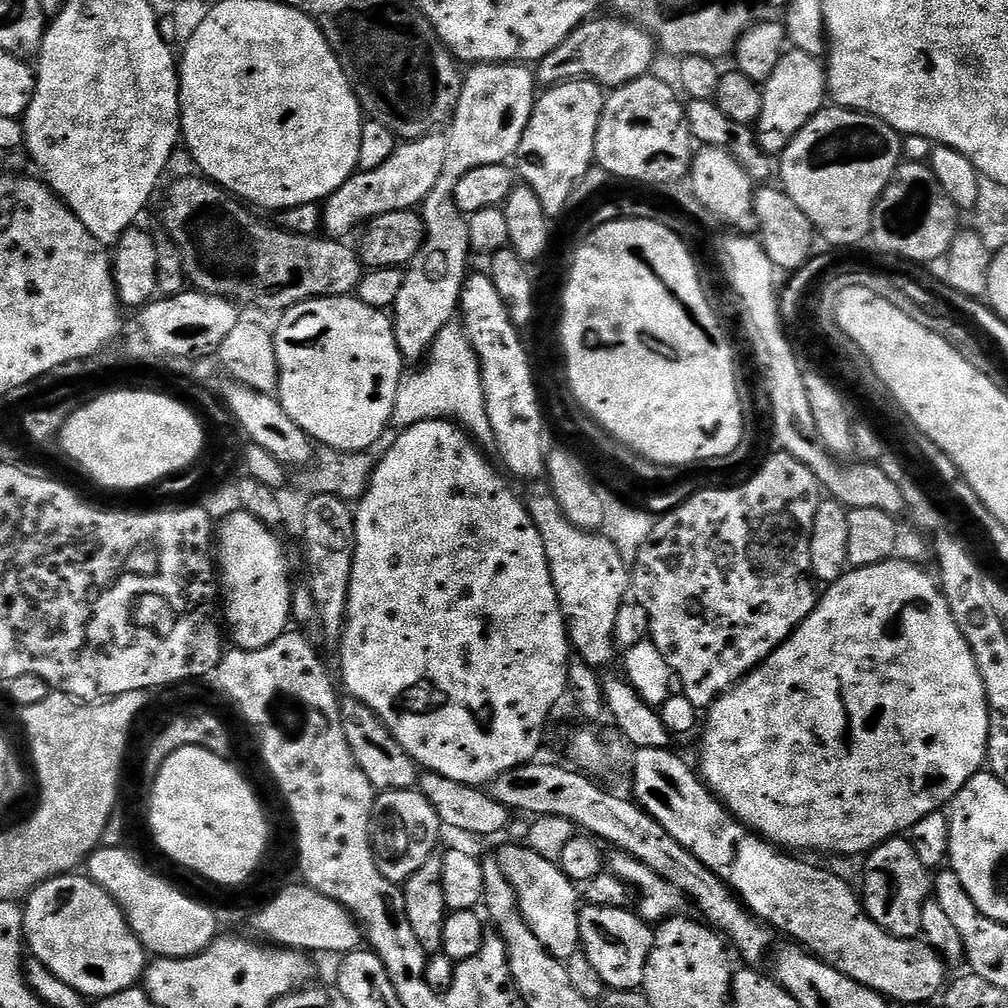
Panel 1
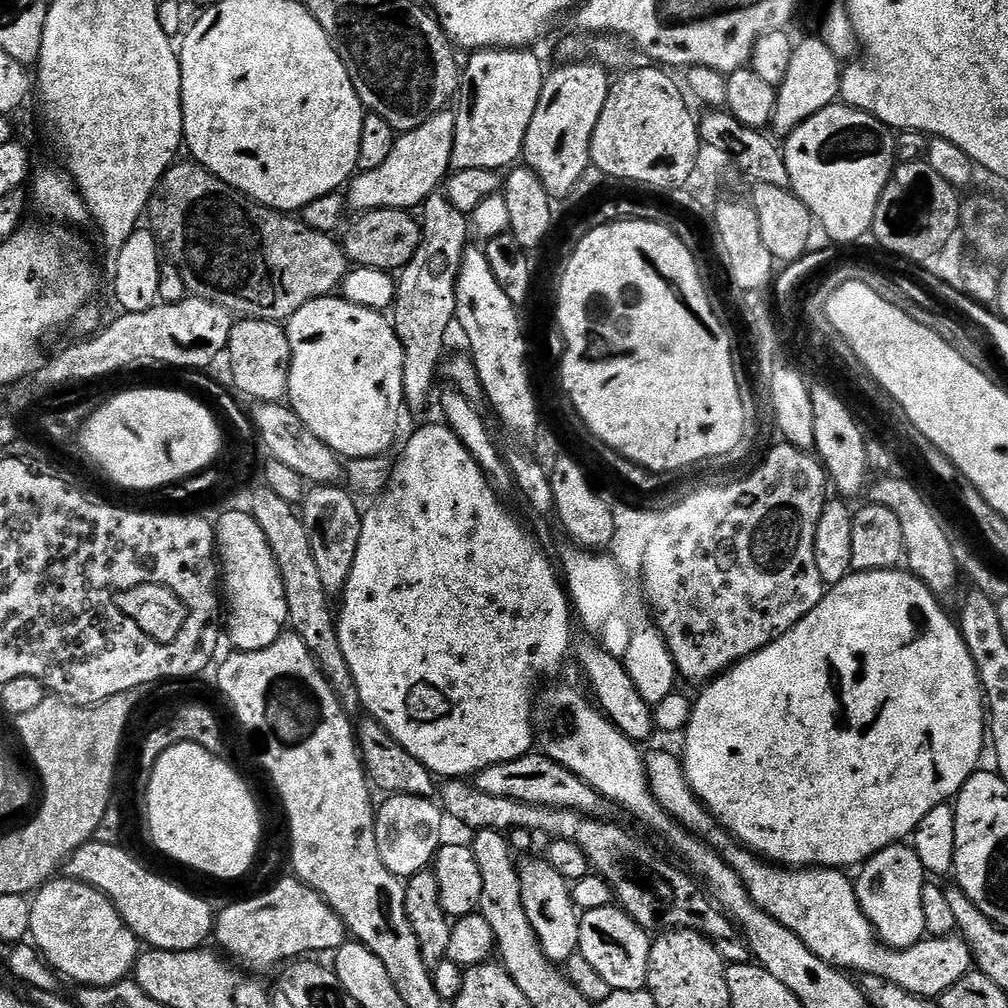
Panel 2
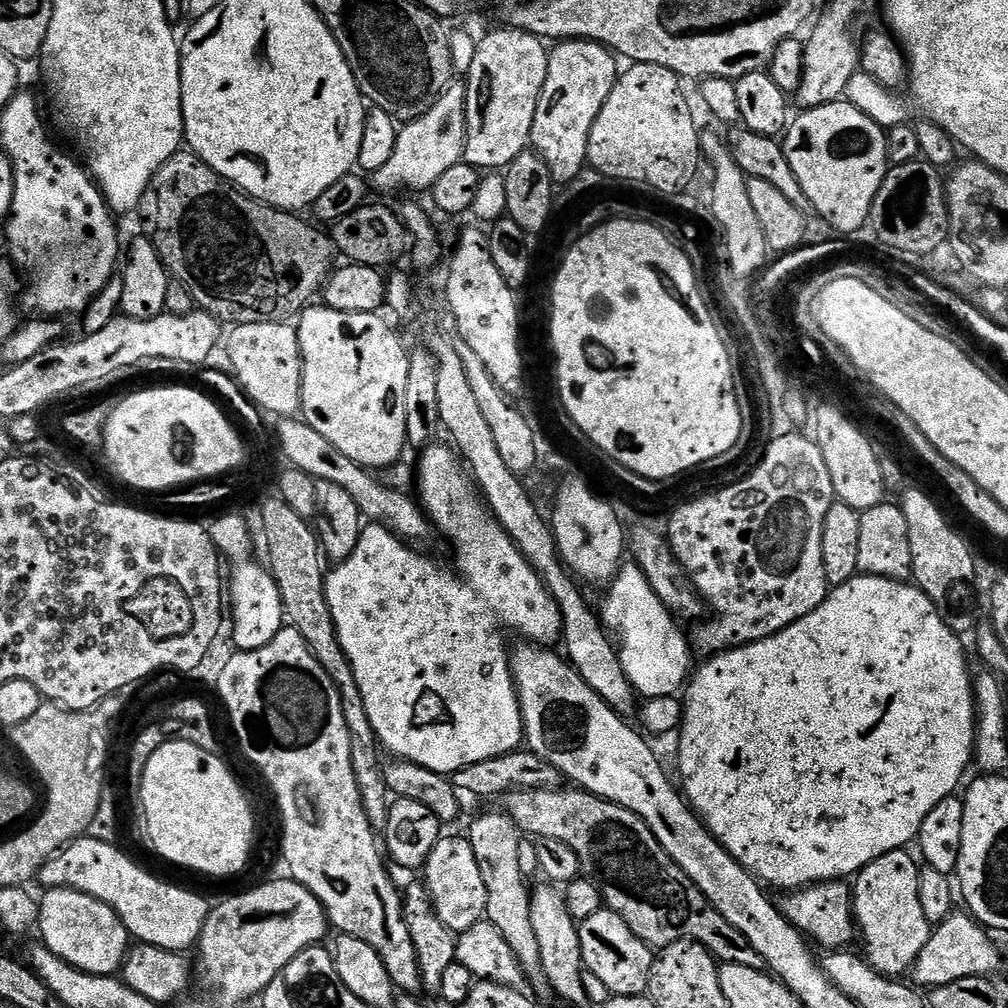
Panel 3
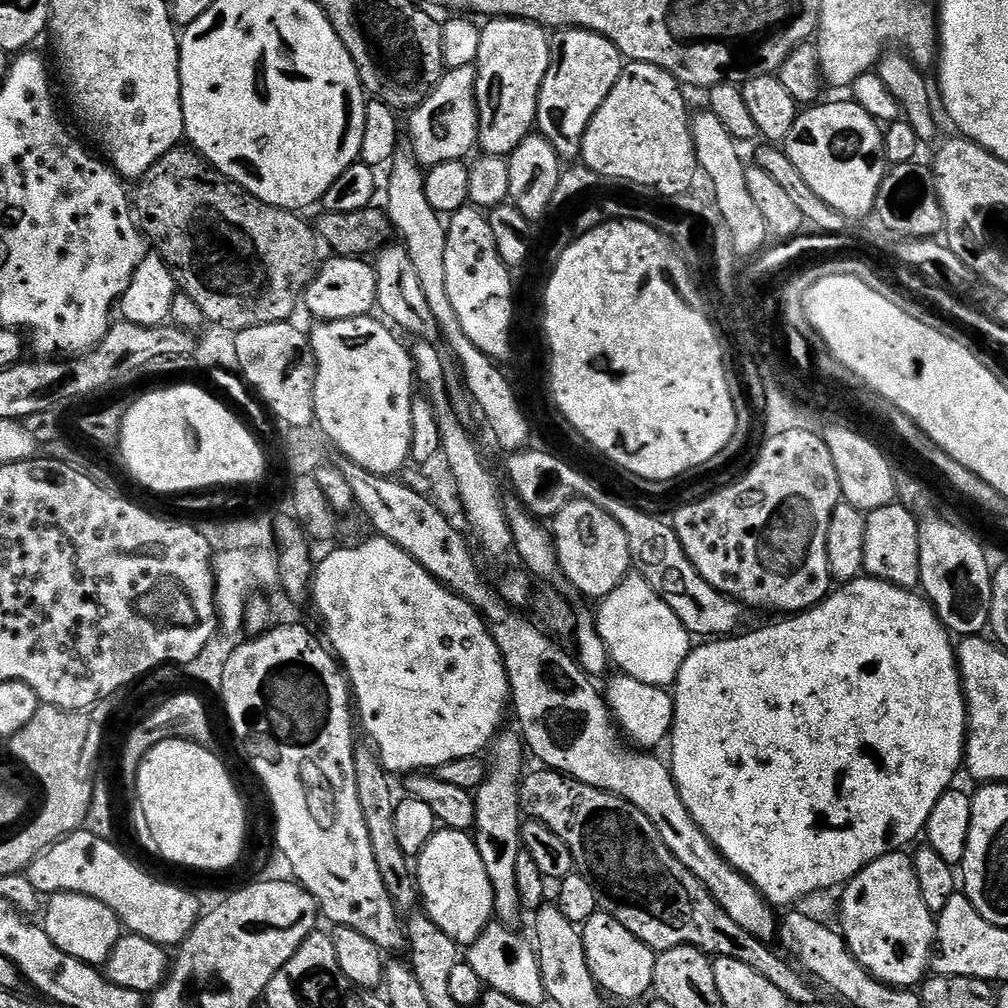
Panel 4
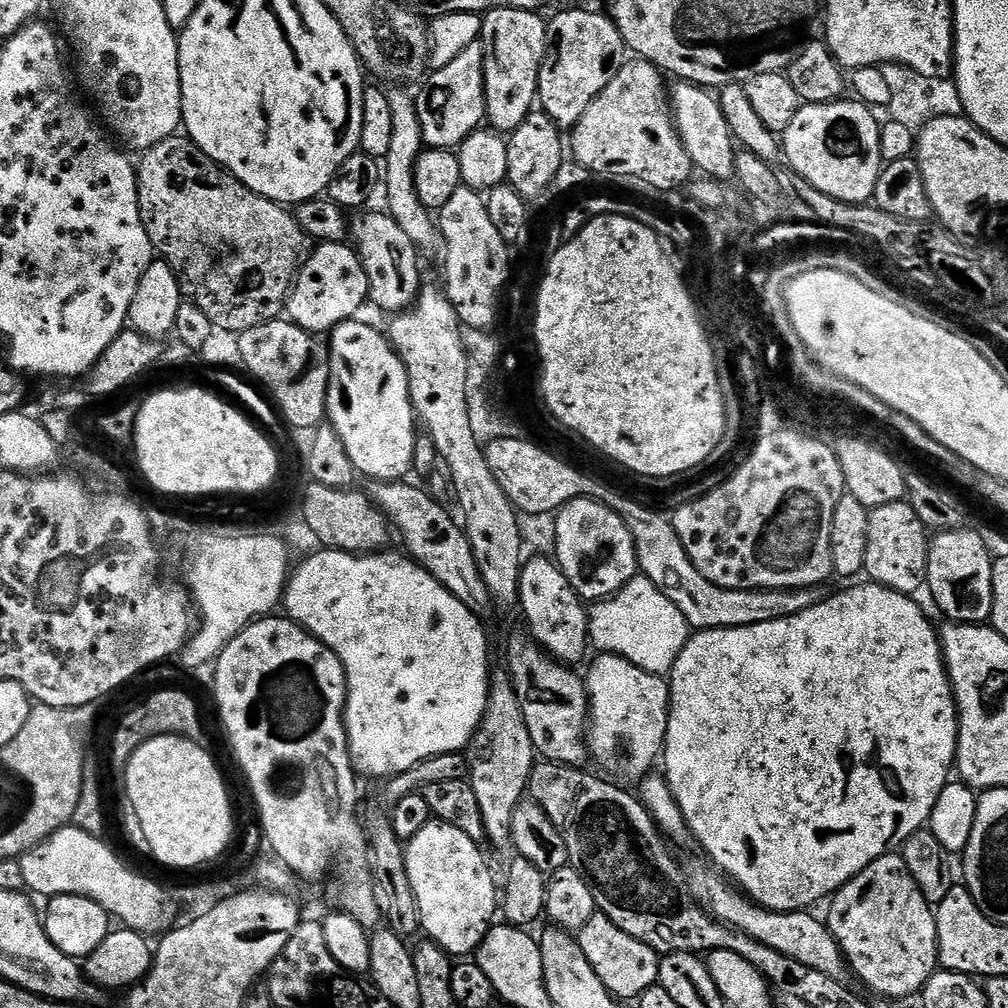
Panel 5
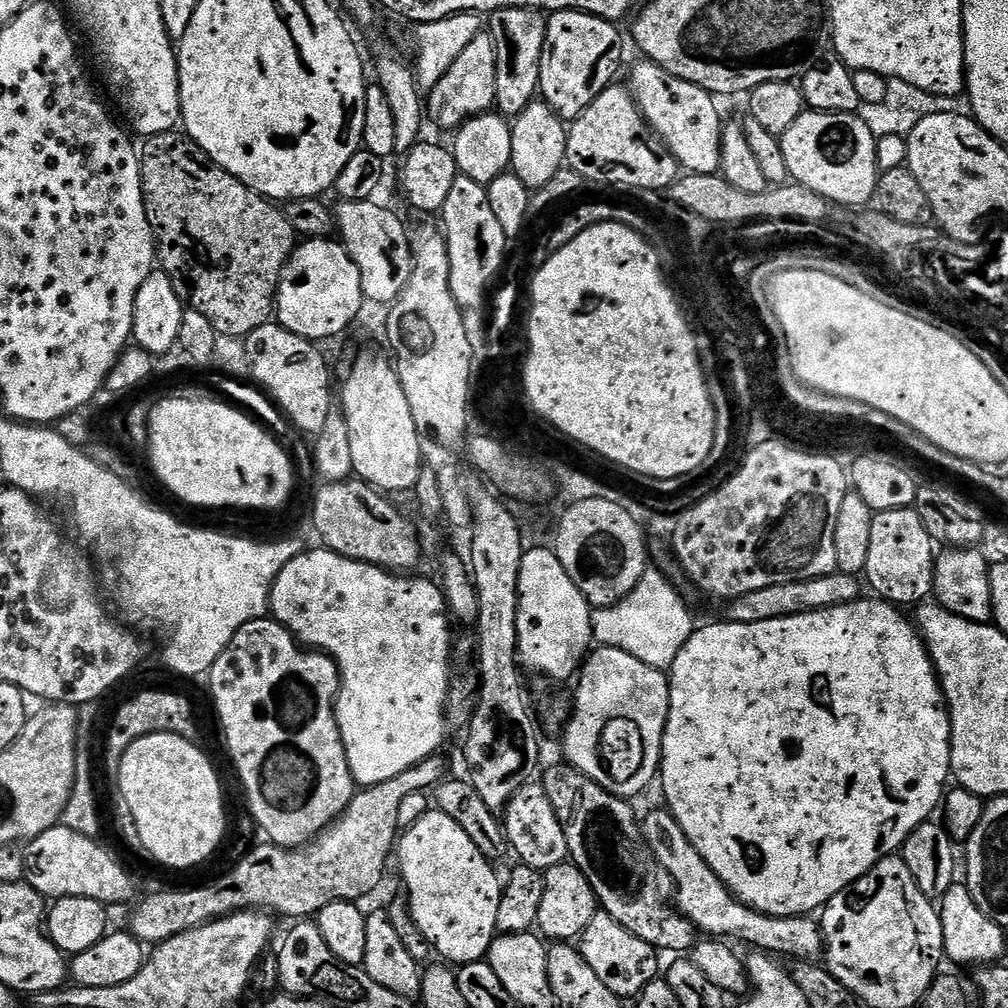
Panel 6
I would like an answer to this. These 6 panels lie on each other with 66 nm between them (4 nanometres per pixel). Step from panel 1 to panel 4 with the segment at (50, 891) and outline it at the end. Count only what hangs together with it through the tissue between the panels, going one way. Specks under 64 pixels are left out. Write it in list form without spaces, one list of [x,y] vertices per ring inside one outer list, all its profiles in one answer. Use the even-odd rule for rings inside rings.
[[[58,892],[47,901],[43,909],[42,927],[46,935],[66,954],[78,958],[84,964],[100,966],[108,959],[122,935],[120,919],[102,902],[77,892]]]

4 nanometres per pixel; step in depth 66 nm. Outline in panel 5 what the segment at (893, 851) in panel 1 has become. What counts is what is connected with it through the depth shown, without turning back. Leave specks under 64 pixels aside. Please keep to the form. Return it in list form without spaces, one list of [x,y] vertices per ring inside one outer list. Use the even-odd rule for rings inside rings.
[[[889,854],[870,862],[866,870],[835,892],[828,906],[826,923],[838,946],[844,951],[851,975],[856,975],[870,991],[889,996],[892,1000],[912,996],[915,992],[917,995],[932,973],[937,971],[936,914],[933,905],[926,902],[922,890],[918,890],[903,855]]]

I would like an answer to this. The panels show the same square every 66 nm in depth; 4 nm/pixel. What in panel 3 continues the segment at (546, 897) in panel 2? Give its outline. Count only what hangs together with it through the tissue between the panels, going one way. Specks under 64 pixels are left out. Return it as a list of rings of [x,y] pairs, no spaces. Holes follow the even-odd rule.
[[[548,882],[541,885],[541,888],[531,889],[530,922],[534,922],[534,934],[538,934],[540,961],[547,985],[551,985],[566,1003],[584,1004],[588,1000],[588,988],[584,985],[584,959],[577,921],[566,910],[563,891]]]

